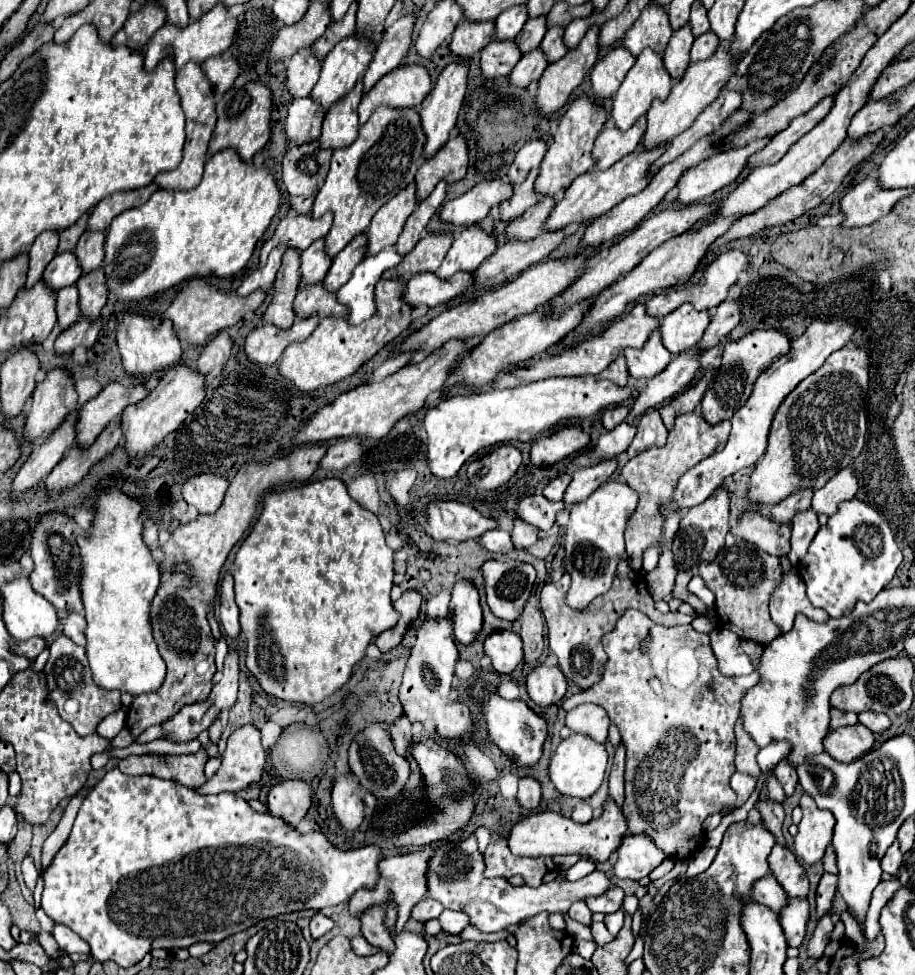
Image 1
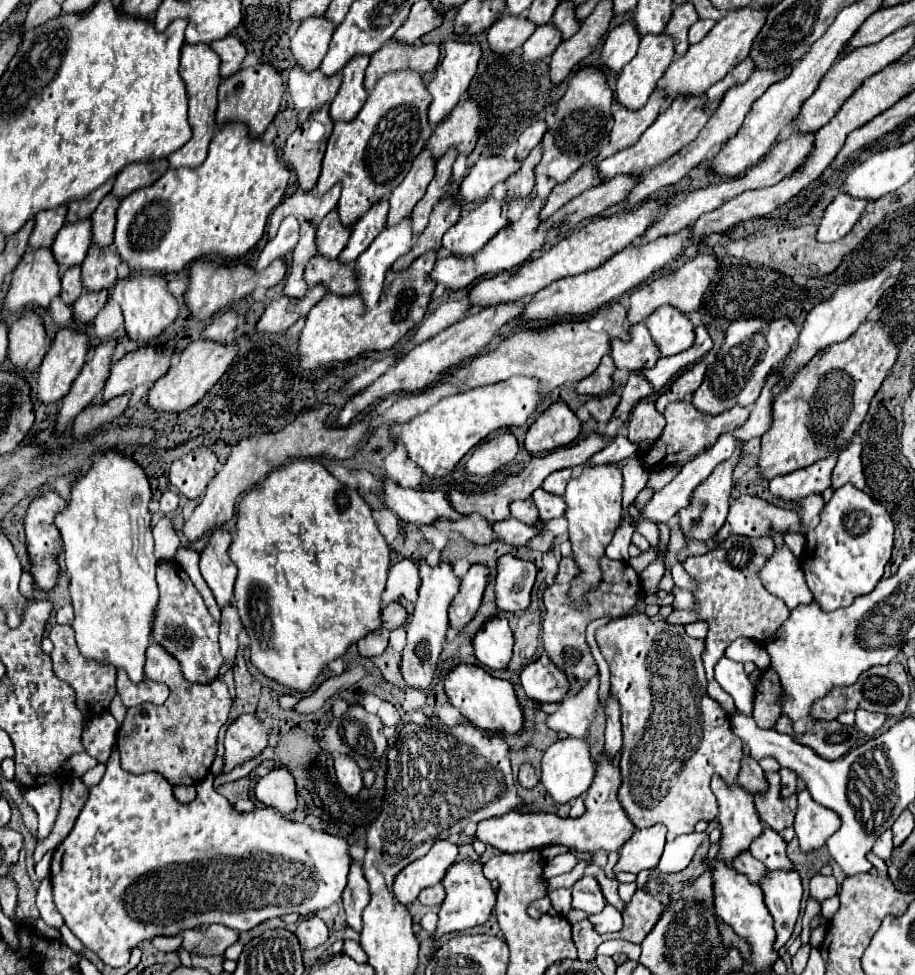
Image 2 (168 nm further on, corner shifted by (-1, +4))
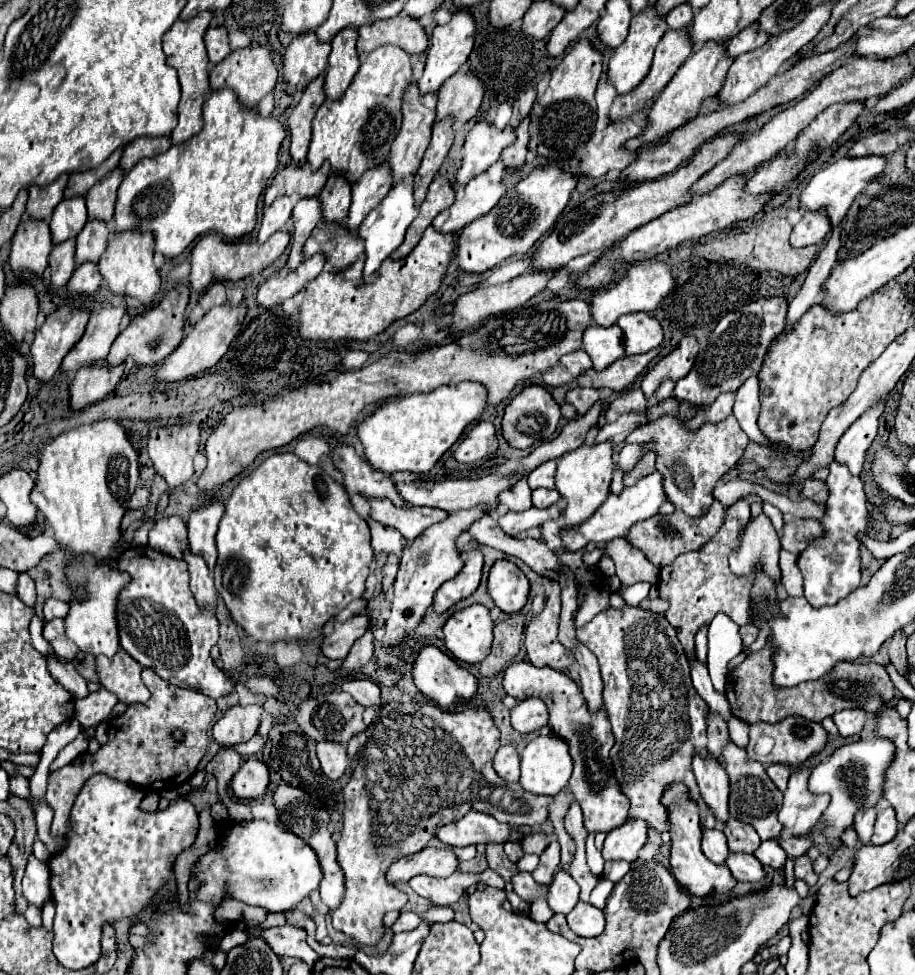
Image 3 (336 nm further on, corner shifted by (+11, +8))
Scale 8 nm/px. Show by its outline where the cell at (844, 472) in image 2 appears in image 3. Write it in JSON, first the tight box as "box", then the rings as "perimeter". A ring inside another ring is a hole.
{"box":[835,400,885,476],"perimeter":[[[885,400],[881,404],[873,406],[869,412],[865,412],[861,418],[857,418],[849,430],[841,436],[835,448],[835,460],[839,464],[845,464],[853,476],[859,476],[865,460],[865,452],[871,446],[873,438],[877,436],[879,428],[879,416],[883,412]]]}

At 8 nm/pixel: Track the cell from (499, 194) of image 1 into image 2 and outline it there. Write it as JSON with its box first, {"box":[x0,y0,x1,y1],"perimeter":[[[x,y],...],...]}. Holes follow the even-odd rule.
{"box":[461,156,521,202],"perimeter":[[[489,156],[477,160],[461,182],[463,200],[475,202],[479,198],[485,198],[497,182],[507,180],[513,172],[517,172],[519,166],[521,162],[517,158],[507,160],[503,156]]]}

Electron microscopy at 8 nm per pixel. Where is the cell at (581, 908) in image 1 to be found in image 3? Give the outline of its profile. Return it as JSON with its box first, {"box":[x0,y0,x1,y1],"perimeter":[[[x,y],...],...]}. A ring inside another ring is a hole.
{"box":[511,872,549,904],"perimeter":[[[519,872],[511,878],[511,884],[513,884],[513,890],[521,896],[521,900],[533,904],[535,900],[541,900],[547,896],[547,890],[549,886],[545,884],[539,884],[533,880],[531,872]]]}

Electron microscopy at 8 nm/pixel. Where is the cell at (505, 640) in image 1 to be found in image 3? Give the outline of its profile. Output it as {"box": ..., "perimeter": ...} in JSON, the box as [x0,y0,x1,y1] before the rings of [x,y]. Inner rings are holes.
{"box":[443,604,493,664],"perimeter":[[[473,604],[449,616],[443,626],[447,650],[461,662],[479,664],[491,652],[493,644],[493,620],[489,608]]]}

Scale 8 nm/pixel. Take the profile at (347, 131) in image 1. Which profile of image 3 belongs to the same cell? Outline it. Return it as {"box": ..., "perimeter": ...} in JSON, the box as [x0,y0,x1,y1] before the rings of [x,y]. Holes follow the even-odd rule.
{"box":[323,28,359,100],"perimeter":[[[353,28],[339,32],[331,42],[333,50],[329,56],[329,68],[323,86],[325,96],[329,100],[339,100],[359,70],[359,56],[355,50],[355,42],[357,42],[357,30]]]}

